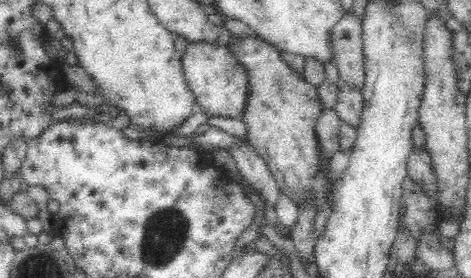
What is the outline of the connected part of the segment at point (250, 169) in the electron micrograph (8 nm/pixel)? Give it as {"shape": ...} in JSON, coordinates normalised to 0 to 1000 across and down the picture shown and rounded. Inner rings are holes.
{"shape":[[[499,496],[499,507],[480,540],[499,572],[510,629],[550,683],[552,709],[567,716],[571,741],[582,745],[588,730],[590,669],[569,608],[563,568],[546,540],[546,529],[539,529],[524,504]]]}

